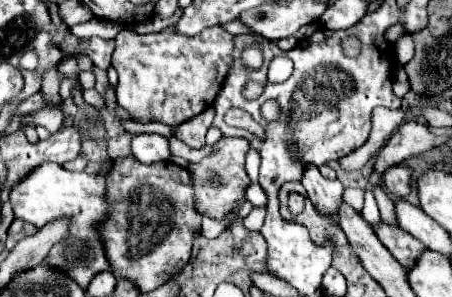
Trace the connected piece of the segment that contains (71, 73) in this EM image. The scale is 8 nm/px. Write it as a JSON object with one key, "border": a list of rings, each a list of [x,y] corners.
{"border":[[[65,57],[63,61],[59,61],[59,65],[57,65],[57,69],[59,69],[59,73],[63,73],[65,77],[69,77],[69,79],[79,79],[79,65],[77,65],[77,57]]]}

